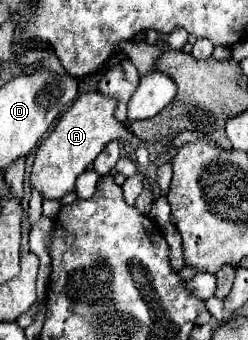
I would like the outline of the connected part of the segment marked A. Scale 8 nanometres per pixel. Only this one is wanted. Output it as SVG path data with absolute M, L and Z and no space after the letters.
M98 91L82 93L58 119L56 127L48 135L46 141L36 151L36 159L32 165L30 185L36 189L42 199L62 199L62 195L74 191L76 177L92 167L98 153L104 149L108 141L122 139L126 129L114 117L116 103L112 97L104 97Z

